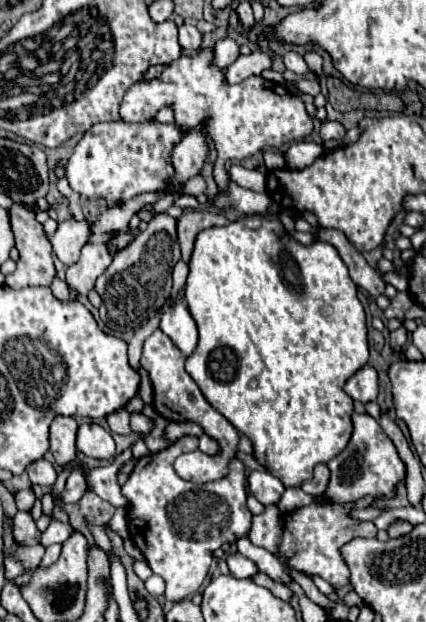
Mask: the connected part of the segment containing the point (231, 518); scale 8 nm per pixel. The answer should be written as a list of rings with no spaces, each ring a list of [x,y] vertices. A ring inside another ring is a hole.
[[[182,436],[166,450],[140,458],[122,484],[122,494],[128,500],[128,528],[130,538],[142,552],[150,570],[164,578],[166,600],[180,602],[198,592],[208,566],[212,550],[224,542],[234,542],[250,530],[252,514],[246,508],[246,474],[238,458],[228,462],[228,474],[208,484],[192,484],[180,480],[172,468],[174,460],[198,446],[196,436]]]

